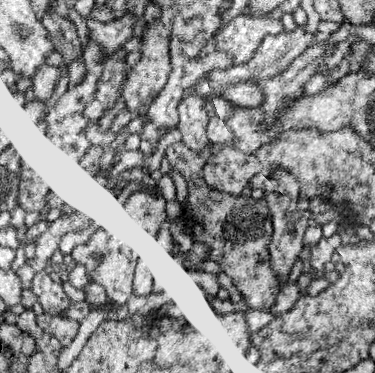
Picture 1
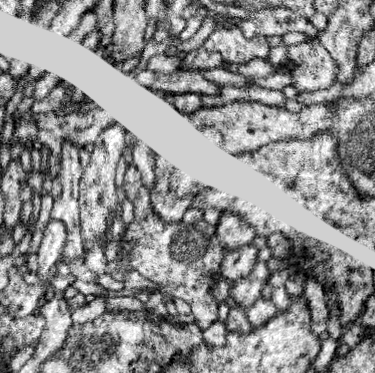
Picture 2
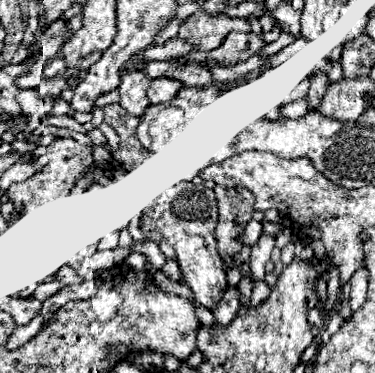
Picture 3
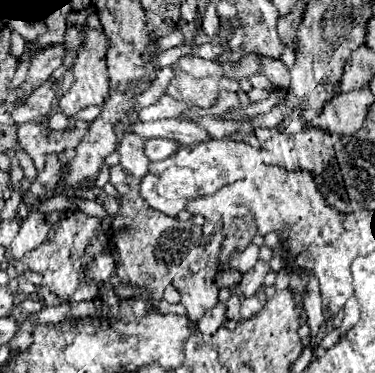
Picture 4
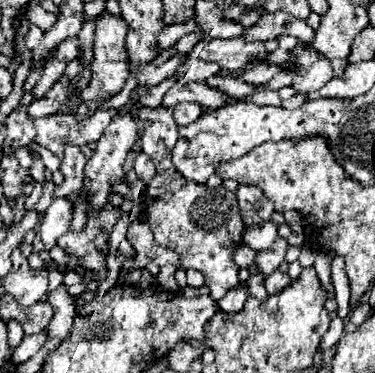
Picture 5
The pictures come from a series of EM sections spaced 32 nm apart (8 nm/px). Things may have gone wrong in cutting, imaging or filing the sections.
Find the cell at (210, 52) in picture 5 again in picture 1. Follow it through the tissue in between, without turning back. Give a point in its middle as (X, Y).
(241, 36)

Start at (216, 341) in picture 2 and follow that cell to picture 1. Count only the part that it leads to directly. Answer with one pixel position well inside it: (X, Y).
(288, 297)

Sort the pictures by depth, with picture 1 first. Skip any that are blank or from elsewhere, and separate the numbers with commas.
1, 3, 4, 5, 2

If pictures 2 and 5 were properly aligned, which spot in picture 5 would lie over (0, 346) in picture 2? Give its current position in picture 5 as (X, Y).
(7, 338)

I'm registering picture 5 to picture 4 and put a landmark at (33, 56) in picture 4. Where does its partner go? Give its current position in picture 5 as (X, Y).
(52, 44)

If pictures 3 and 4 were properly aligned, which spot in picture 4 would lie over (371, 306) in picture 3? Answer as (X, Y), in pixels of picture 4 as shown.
(366, 324)

